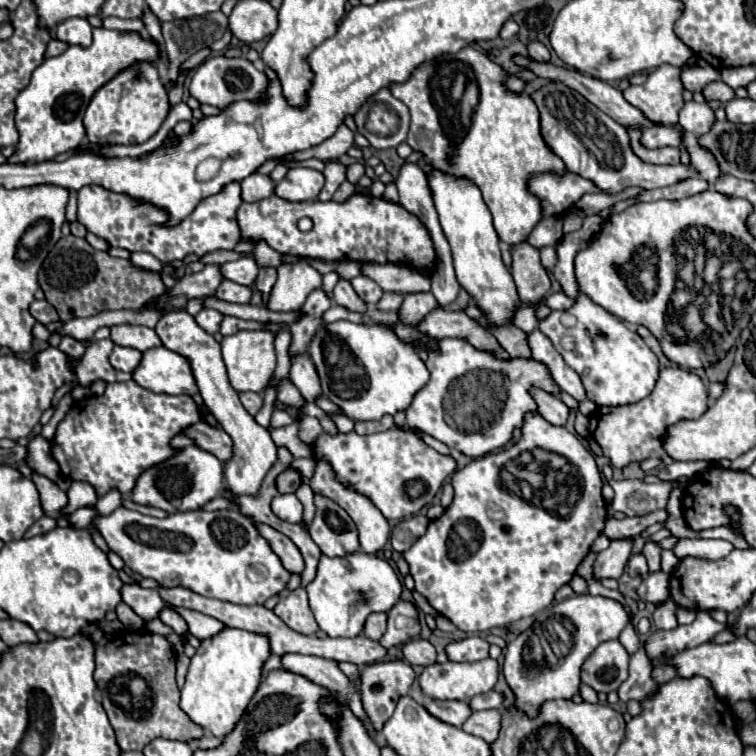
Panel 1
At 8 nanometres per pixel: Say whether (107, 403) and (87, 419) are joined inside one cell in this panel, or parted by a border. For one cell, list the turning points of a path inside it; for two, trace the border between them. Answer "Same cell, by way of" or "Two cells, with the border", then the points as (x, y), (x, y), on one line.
Same cell, by way of (93, 405)

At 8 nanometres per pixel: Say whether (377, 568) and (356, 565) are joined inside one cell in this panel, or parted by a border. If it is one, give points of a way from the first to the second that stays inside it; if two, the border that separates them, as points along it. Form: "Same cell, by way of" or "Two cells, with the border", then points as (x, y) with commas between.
Same cell, by way of (367, 569)

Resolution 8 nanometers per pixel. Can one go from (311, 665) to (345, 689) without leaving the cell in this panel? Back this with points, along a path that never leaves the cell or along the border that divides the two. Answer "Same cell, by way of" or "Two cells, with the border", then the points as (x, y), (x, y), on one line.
Same cell, by way of (337, 676)

